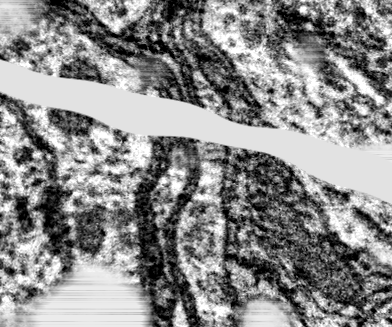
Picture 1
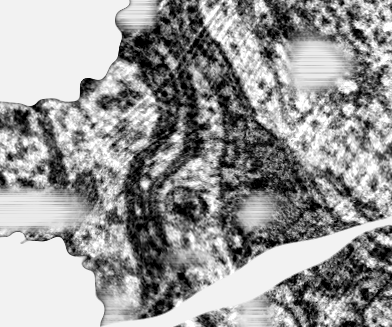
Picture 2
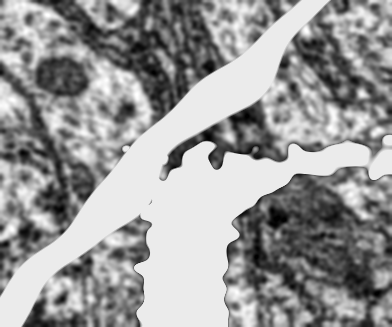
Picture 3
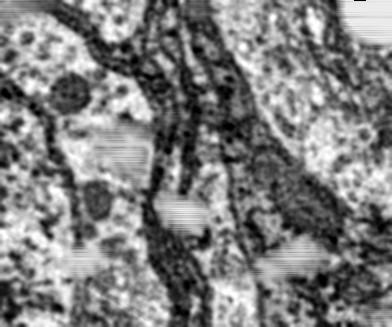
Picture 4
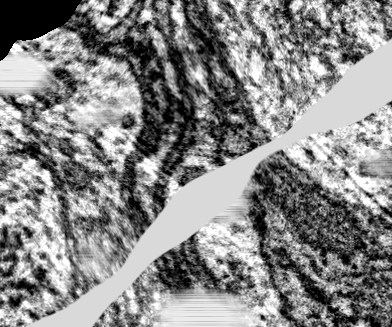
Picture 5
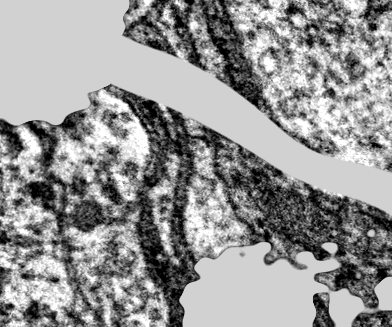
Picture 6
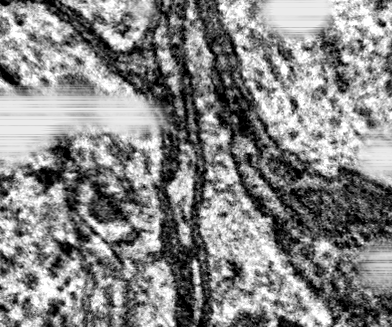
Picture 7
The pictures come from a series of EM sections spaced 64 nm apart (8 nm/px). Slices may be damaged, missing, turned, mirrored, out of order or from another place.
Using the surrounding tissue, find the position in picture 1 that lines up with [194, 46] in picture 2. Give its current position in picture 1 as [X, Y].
[200, 55]

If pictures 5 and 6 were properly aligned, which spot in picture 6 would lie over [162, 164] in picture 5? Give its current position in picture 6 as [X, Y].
[173, 186]

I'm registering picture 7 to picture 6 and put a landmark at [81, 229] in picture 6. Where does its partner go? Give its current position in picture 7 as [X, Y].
[97, 218]

